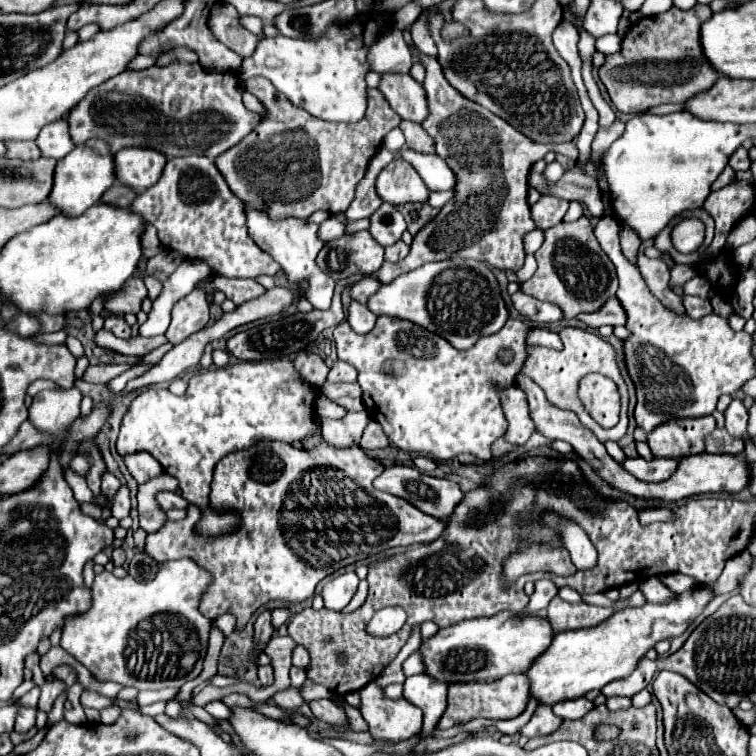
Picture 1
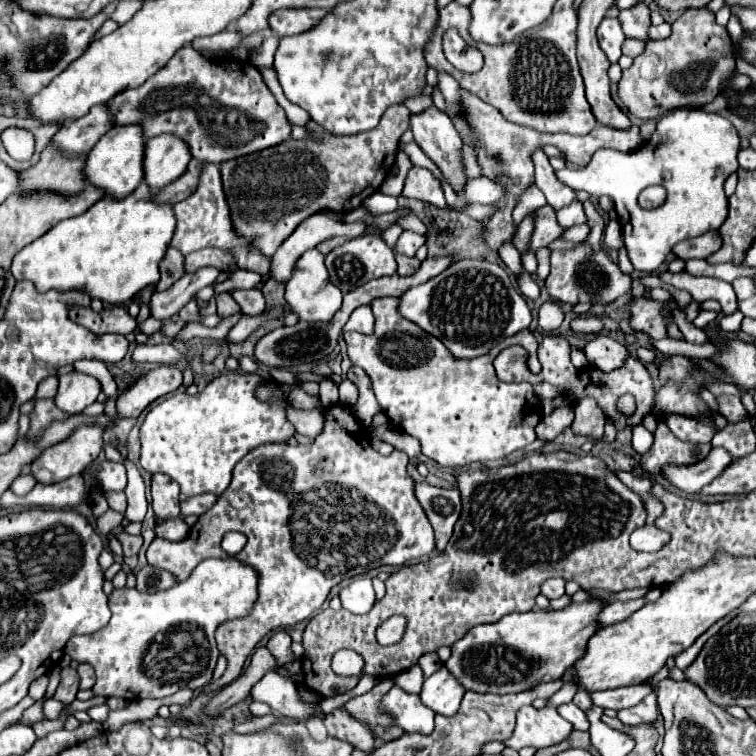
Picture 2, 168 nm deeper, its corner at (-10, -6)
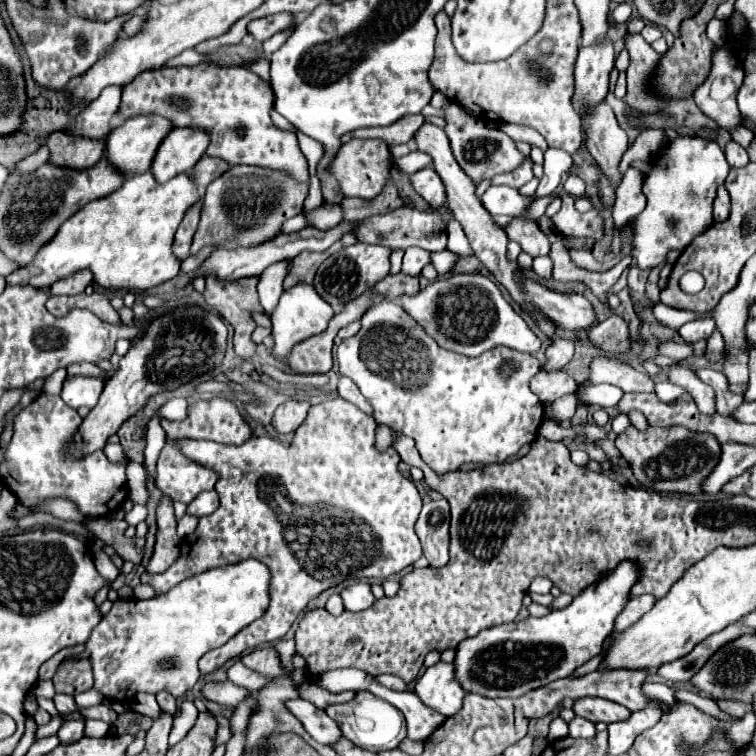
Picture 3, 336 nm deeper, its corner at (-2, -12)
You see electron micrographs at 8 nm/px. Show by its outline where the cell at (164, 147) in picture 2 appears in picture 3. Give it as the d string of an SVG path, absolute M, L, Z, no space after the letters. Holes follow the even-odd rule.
M175 128L159 146L151 172L157 182L167 182L181 172L191 170L205 154L209 144L207 132L199 128Z

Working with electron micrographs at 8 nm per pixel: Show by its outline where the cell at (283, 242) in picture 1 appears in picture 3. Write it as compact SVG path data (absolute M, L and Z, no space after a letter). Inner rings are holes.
M299 284L291 290L287 290L283 296L281 296L281 302L277 306L277 310L271 314L271 320L273 320L273 330L271 330L271 336L273 336L273 356L283 364L287 366L287 358L291 354L291 348L311 336L317 336L321 334L327 326L329 326L329 320L333 318L333 308L315 292L313 286L307 286L307 284Z

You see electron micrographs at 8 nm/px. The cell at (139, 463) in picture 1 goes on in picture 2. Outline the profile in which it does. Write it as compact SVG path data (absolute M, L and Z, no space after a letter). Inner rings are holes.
M153 474L151 504L159 520L179 516L179 484L165 474Z

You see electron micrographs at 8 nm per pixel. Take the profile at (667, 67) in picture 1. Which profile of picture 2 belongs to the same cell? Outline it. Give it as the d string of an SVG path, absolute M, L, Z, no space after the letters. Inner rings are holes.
M689 8L671 24L669 38L647 42L643 54L633 60L633 66L623 70L617 86L619 98L627 110L641 120L651 120L661 118L675 108L713 102L721 92L721 84L735 74L735 58L727 30L715 22L713 12L705 8Z

